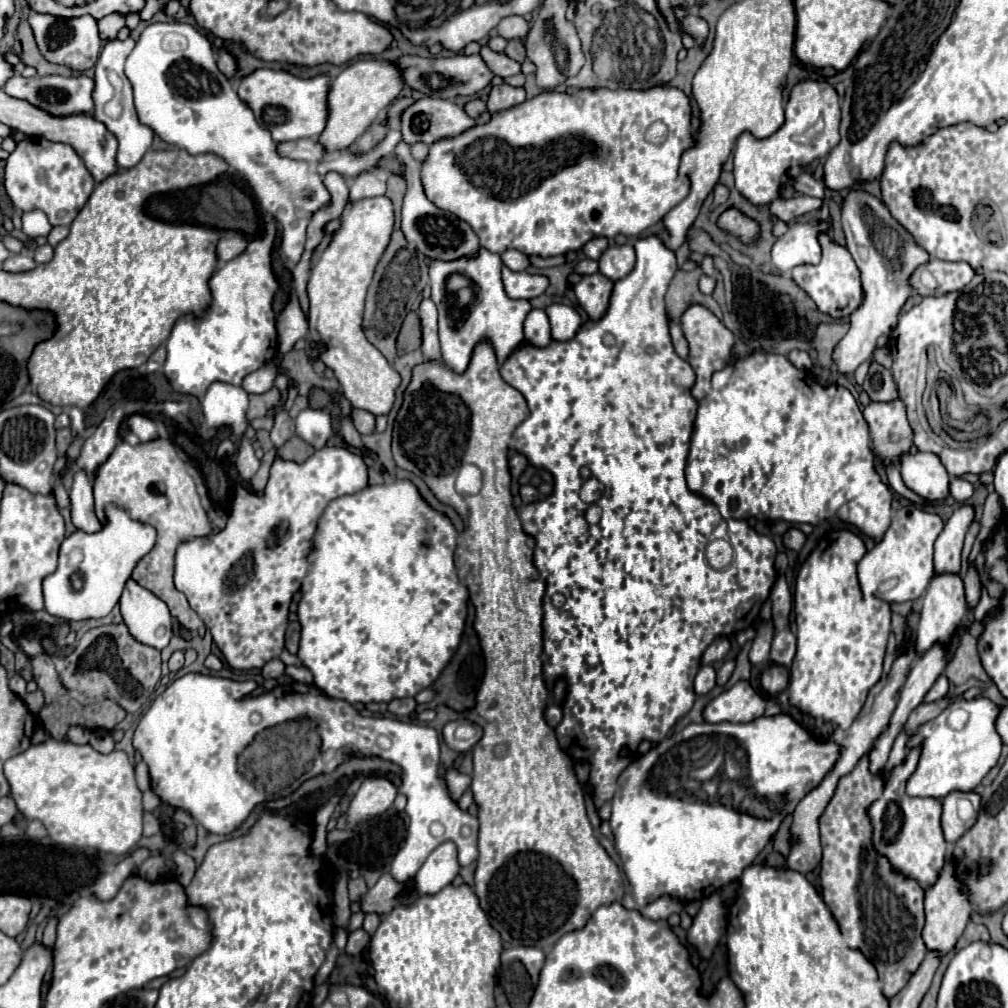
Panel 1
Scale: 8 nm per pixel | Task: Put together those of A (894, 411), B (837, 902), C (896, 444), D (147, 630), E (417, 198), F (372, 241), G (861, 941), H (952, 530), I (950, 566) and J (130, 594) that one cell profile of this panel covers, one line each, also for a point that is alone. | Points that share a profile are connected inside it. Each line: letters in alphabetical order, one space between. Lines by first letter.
A C
B G
D J
E
F
H I

